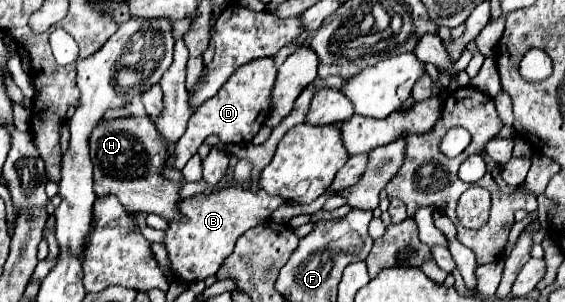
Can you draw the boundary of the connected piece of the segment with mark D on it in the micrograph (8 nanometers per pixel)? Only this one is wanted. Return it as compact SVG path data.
M262 58L248 62L240 66L228 82L220 88L220 92L206 100L200 108L196 108L190 116L188 128L182 134L182 138L176 142L174 148L174 168L182 170L186 162L196 154L198 146L208 138L208 136L218 136L224 144L248 144L252 138L258 134L258 130L264 124L264 118L268 116L270 110L270 92L276 80L276 66L272 58Z

